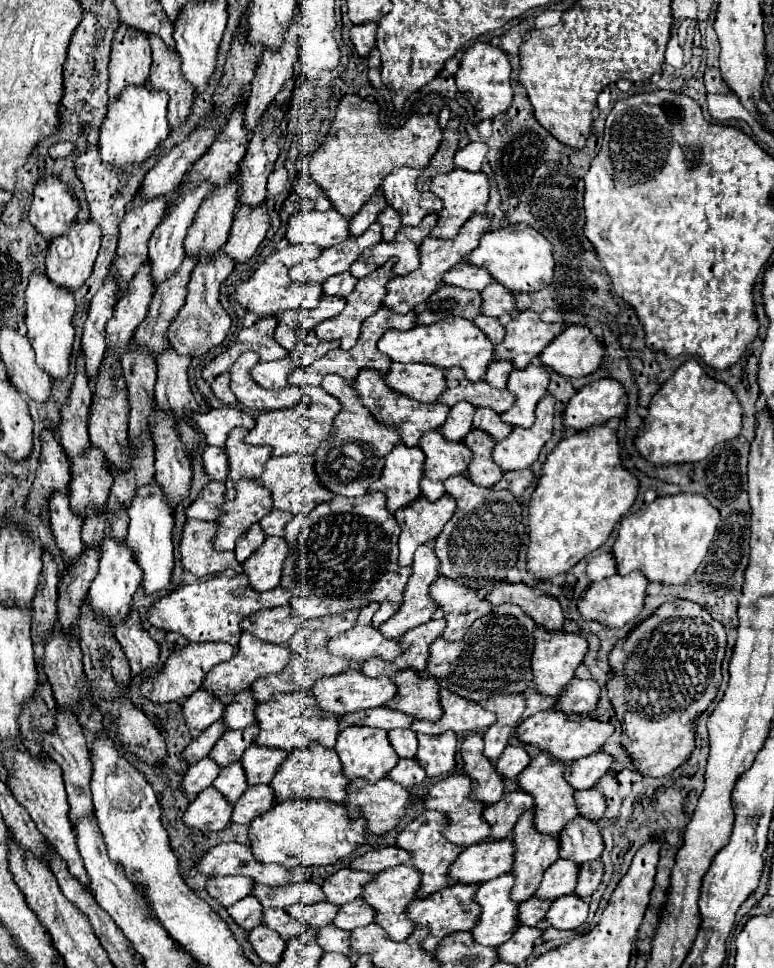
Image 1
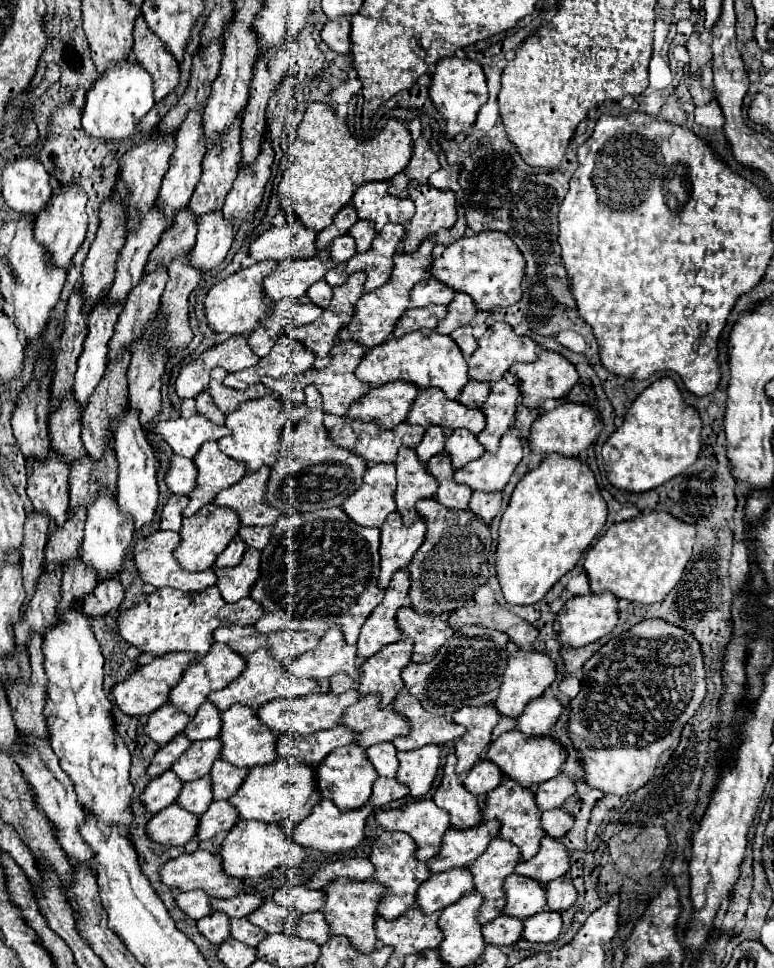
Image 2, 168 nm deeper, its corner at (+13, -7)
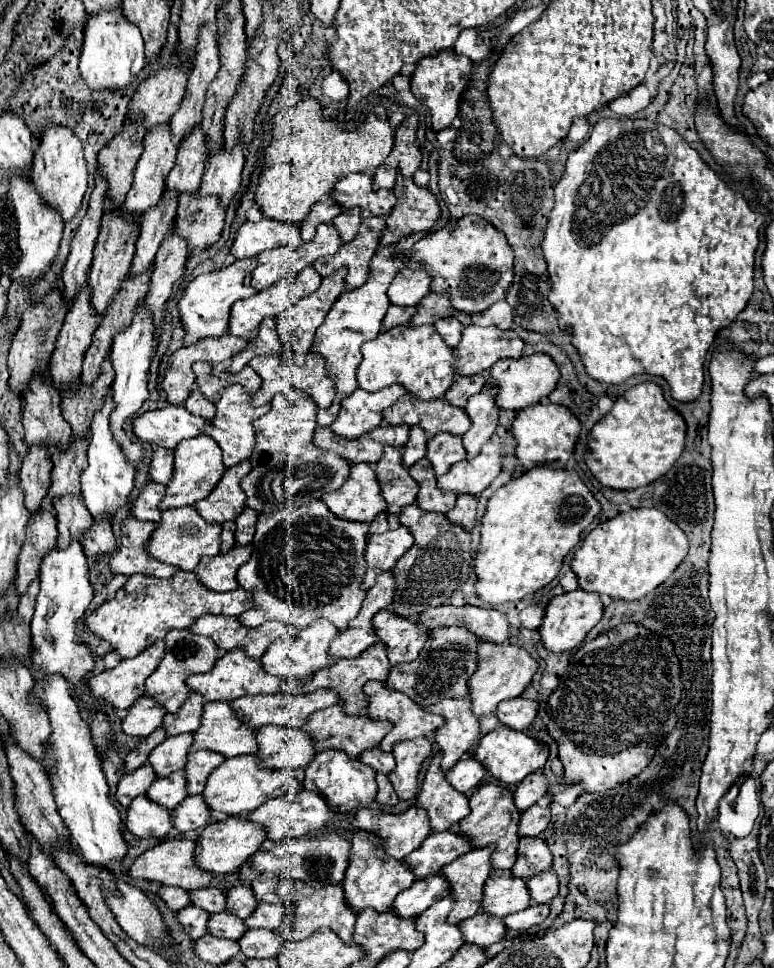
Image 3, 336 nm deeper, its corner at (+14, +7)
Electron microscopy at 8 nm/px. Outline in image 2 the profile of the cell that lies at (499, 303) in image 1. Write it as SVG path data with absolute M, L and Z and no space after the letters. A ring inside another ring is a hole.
M458 293L458 295L454 297L454 301L448 305L448 315L446 315L446 319L436 327L436 331L448 335L448 333L456 331L456 329L462 327L462 325L470 325L470 321L472 321L476 315L478 315L478 309L474 307L472 299L470 299L468 295L464 295L464 293Z

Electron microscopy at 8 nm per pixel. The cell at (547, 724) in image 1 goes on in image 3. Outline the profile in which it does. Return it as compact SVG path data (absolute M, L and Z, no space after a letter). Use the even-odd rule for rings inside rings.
M499 725L495 731L491 731L485 737L481 737L473 757L479 763L483 763L483 767L487 769L487 773L495 781L499 781L505 787L513 787L521 779L525 779L529 773L535 773L537 769L543 769L543 765L547 763L547 757L549 757L549 749L543 743L539 743L537 739L529 737L527 733L513 731L509 727Z

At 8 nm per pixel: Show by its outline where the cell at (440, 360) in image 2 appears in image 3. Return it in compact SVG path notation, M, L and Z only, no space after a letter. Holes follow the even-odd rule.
M397 325L389 331L379 333L377 339L363 345L363 361L357 369L357 383L365 391L379 391L393 383L405 387L405 391L419 401L431 401L443 397L455 377L453 349L437 335L433 325L409 327Z

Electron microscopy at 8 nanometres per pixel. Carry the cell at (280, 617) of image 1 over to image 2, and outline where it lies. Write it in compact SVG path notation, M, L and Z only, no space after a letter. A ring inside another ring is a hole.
M234 625L234 627L218 627L218 631L214 631L214 639L222 641L226 645L230 645L236 653L248 657L252 655L256 649L266 645L266 637L260 631L256 631L254 625L250 627L242 627L242 625Z

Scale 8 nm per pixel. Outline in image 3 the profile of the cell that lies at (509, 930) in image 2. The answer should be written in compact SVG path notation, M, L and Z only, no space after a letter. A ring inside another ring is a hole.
M479 911L471 919L461 921L457 927L461 929L465 943L479 945L479 947L489 947L489 945L501 941L505 931L507 931L503 925L503 919L491 917L489 913L483 913L483 911Z

